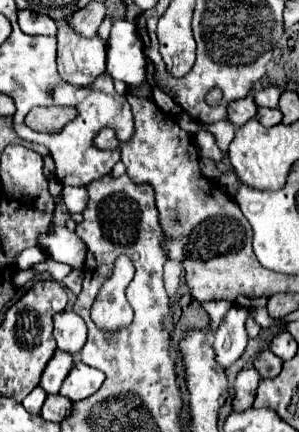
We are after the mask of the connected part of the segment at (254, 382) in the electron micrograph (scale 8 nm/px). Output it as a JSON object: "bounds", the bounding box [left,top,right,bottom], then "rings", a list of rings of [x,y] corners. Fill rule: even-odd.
{"bounds":[232,368,260,410],"rings":[[[244,368],[236,376],[234,400],[232,400],[234,410],[246,410],[246,408],[250,408],[254,404],[258,382],[260,382],[260,374],[254,368]]]}

